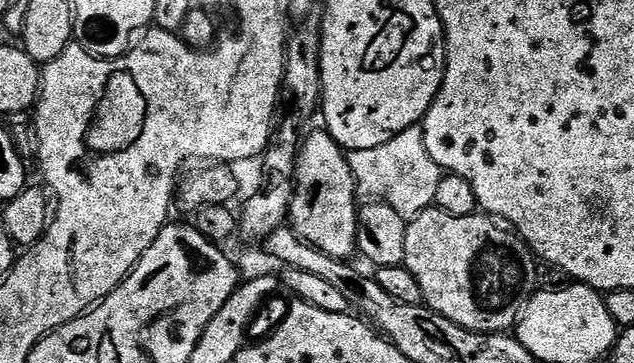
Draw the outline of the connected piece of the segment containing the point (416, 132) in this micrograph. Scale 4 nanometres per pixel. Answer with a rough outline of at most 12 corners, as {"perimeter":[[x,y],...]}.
{"perimeter":[[423,125],[351,151],[365,199],[405,220],[436,201],[442,171]]}

